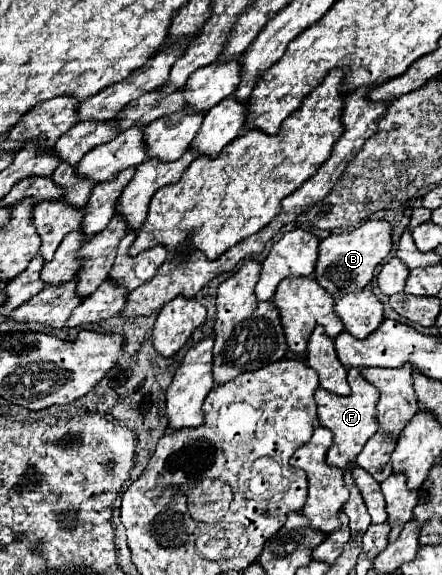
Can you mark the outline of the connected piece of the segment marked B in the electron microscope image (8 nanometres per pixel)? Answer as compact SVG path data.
M367 220L359 228L343 234L331 234L319 244L319 260L315 268L315 280L333 296L345 296L347 292L363 290L375 274L375 268L391 252L391 224L387 220Z

